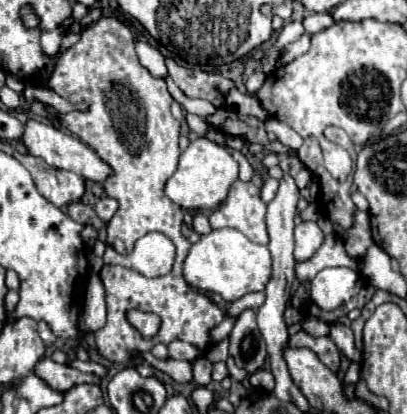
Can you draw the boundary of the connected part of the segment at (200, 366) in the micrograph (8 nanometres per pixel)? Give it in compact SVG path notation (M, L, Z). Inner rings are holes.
M205 357L193 363L193 381L197 385L207 385L211 381L211 363Z

